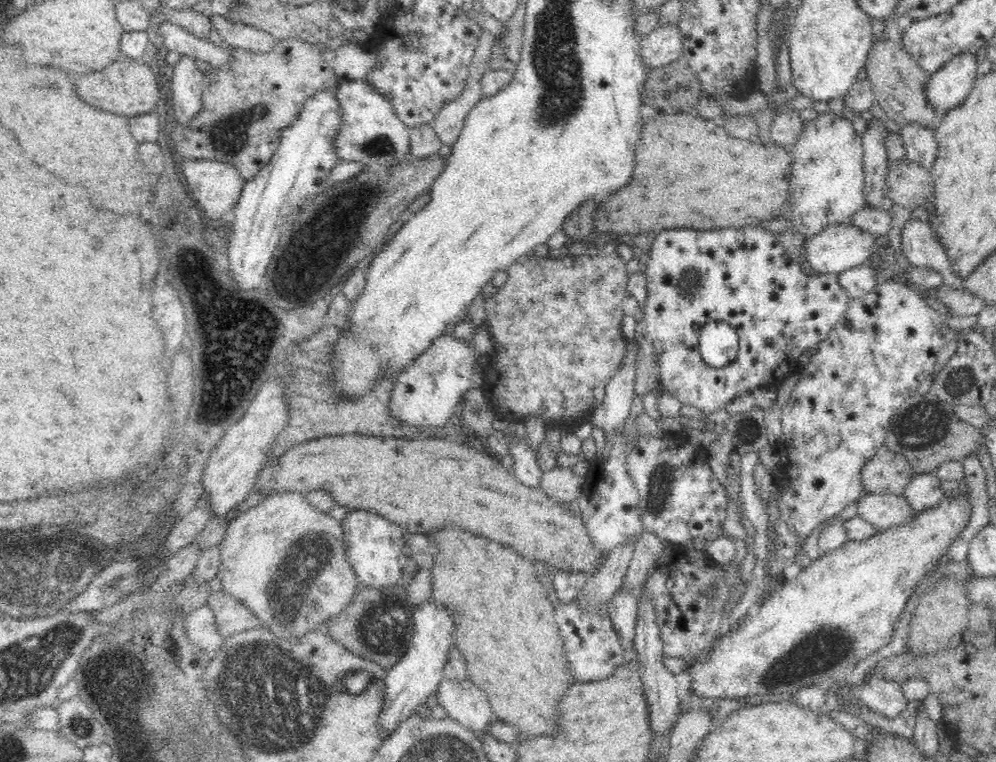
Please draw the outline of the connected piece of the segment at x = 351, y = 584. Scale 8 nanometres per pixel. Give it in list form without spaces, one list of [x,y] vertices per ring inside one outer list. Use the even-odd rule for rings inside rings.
[[[300,492],[275,493],[254,508],[240,513],[229,522],[220,546],[220,568],[217,577],[224,592],[247,606],[276,637],[296,639],[314,628],[321,628],[340,616],[358,590],[358,582],[348,564],[344,524],[312,507]]]

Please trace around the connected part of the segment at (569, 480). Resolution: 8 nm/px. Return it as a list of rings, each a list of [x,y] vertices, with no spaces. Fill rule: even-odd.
[[[555,466],[542,473],[541,484],[538,487],[552,501],[566,506],[582,495],[584,484],[585,477],[576,474],[571,466]]]

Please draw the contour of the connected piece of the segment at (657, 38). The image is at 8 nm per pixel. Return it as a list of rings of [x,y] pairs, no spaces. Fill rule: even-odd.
[[[675,23],[652,30],[642,40],[640,52],[648,71],[681,60],[683,50],[682,33]]]

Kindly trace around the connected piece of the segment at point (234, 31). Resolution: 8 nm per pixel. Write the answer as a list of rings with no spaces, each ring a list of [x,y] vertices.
[[[208,11],[211,26],[218,31],[218,34],[223,39],[223,43],[232,48],[232,50],[242,49],[250,50],[256,53],[268,53],[274,50],[276,40],[266,31],[259,30],[254,26],[247,26],[246,24],[235,24],[231,22],[226,16],[211,15]]]

